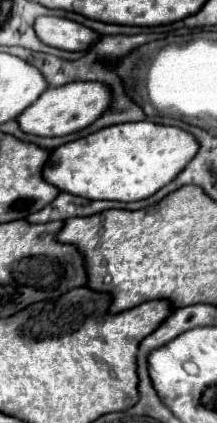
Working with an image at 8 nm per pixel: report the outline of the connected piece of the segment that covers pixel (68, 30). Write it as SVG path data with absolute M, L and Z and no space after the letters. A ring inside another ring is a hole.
M37 17L35 31L43 43L65 51L85 51L99 41L97 31L63 17Z

